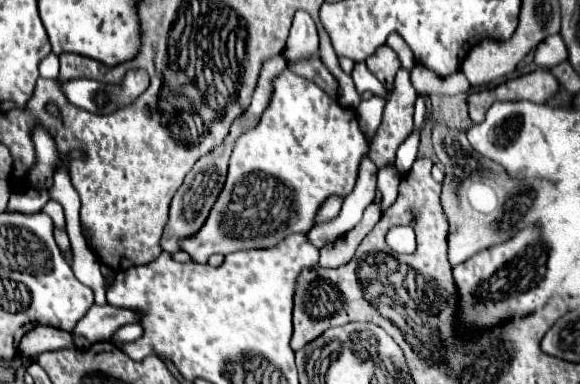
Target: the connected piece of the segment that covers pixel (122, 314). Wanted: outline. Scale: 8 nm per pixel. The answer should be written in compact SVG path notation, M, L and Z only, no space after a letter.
M92 305L90 311L78 321L72 333L84 335L92 343L110 341L110 337L128 323L140 323L142 313L132 309L120 309L114 305Z

